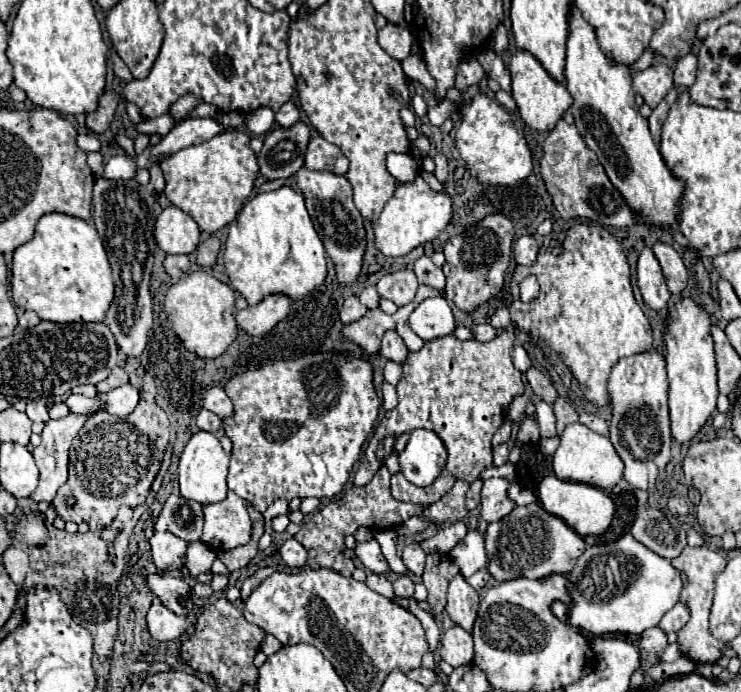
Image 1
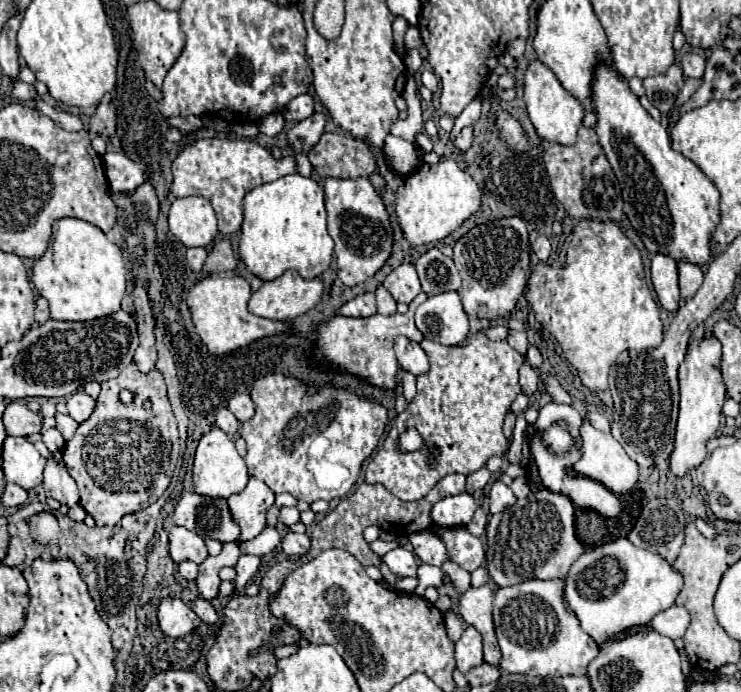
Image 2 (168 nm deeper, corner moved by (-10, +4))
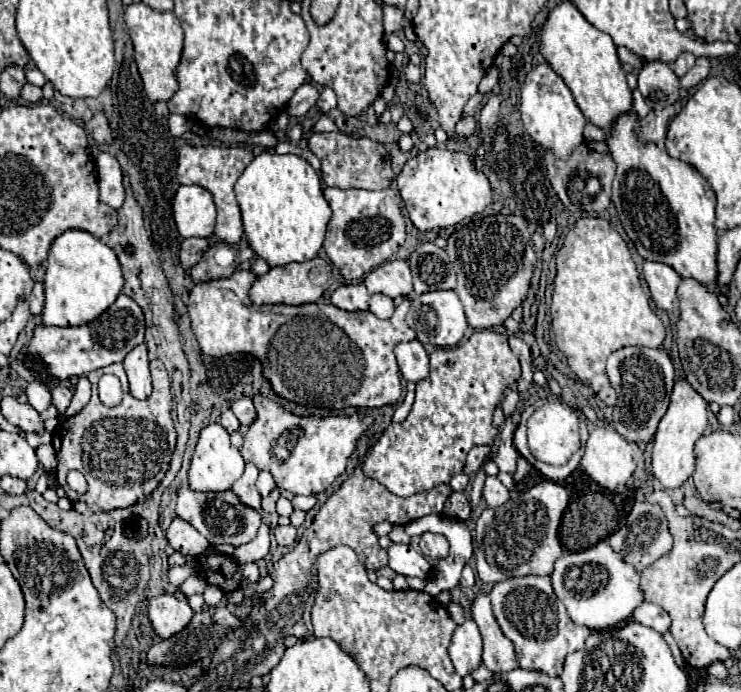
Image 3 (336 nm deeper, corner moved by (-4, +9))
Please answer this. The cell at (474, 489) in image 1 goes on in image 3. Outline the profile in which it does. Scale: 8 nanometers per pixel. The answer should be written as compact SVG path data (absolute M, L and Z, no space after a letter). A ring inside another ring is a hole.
M452 493L448 497L448 501L444 503L444 515L452 517L452 519L468 519L470 515L470 505L468 499L464 497L464 493Z

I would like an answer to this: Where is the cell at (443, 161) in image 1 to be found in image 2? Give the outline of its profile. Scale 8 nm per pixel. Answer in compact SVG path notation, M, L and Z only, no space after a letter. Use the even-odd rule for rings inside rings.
M464 128L456 138L454 138L454 146L460 150L460 152L466 152L472 144L472 128Z

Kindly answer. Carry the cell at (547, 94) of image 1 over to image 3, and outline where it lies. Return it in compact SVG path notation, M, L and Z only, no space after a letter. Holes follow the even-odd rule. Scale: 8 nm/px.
M548 63L538 65L526 77L526 83L522 85L522 97L520 97L520 113L528 135L544 149L550 149L558 159L568 159L572 151L584 141L582 131L586 125L586 117L576 105L572 91L564 83L564 79Z

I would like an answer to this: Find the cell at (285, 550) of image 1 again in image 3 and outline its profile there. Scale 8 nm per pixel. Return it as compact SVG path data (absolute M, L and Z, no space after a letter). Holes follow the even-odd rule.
M276 525L274 527L274 537L276 537L280 547L290 547L296 541L296 527L292 527L292 525L286 525L286 527Z

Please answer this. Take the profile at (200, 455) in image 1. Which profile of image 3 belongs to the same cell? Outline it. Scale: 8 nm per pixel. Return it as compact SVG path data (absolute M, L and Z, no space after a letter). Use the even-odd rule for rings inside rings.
M218 423L204 427L200 431L200 439L196 443L192 465L188 471L190 489L194 489L194 491L226 491L242 477L242 471L244 471L244 459L242 459L240 451L236 447L232 447L228 431Z

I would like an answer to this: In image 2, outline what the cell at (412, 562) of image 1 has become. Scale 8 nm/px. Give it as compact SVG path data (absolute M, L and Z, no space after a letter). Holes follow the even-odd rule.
M424 530L424 532L414 532L408 536L408 542L414 546L414 554L430 566L440 566L448 554L446 554L446 546L440 538L432 536L432 532Z

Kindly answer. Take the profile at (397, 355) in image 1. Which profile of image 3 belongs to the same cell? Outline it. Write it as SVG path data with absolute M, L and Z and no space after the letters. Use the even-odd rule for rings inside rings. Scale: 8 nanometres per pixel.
M414 339L410 343L400 343L394 349L394 353L398 359L398 367L402 371L402 377L406 381L418 383L428 377L428 373L430 373L428 371L428 353L418 339Z

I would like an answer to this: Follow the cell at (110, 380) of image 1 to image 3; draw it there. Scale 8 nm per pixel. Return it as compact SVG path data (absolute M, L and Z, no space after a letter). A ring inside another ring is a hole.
M160 359L150 361L152 385L154 391L148 399L134 399L128 391L128 379L122 363L114 363L96 371L90 371L86 377L92 383L90 403L76 413L74 417L64 419L54 431L54 449L58 459L58 483L64 487L70 501L84 501L90 511L102 513L110 509L130 507L144 501L162 481L168 471L174 445L176 429L172 423L172 395L170 395L170 377ZM104 373L114 373L122 381L124 399L118 407L106 407L98 399L96 383ZM78 469L88 481L88 493L78 495L66 483L68 471Z

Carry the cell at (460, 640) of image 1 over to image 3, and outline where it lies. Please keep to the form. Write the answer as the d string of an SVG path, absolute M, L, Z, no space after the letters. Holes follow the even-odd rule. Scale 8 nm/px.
M466 619L454 633L450 645L450 659L458 675L468 675L482 663L482 637L474 619Z

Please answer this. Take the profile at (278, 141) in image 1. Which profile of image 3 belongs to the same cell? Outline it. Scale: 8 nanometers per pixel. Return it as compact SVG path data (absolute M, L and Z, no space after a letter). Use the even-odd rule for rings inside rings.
M324 87L322 93L320 93L320 99L318 99L318 107L322 111L328 111L328 109L334 109L336 107L336 93L330 89L330 87Z

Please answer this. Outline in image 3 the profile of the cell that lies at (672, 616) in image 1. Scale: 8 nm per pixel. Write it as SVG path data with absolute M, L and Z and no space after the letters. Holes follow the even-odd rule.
M642 603L640 607L636 607L632 611L634 621L658 631L658 633L666 633L670 629L670 617L666 615L666 611L662 611L662 607L654 605L654 603Z

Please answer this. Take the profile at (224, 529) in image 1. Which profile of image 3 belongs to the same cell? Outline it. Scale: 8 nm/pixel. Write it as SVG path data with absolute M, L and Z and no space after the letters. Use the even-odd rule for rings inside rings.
M246 463L244 475L232 485L232 491L242 499L242 503L260 509L260 493L256 489L256 479L258 479L258 469L254 463Z

